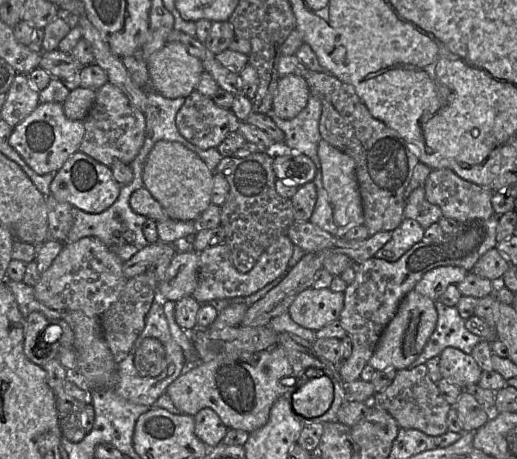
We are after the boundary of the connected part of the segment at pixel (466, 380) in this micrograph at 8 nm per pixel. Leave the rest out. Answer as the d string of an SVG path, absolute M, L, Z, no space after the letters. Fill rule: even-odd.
M453 347L445 348L439 355L442 378L463 390L479 382L482 370L470 354Z

